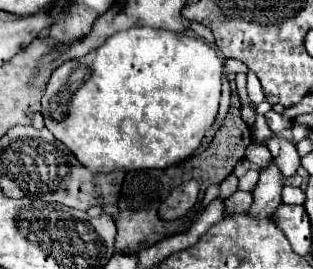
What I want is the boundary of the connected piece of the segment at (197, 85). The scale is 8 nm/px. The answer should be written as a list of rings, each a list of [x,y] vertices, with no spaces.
[[[128,28],[110,36],[90,54],[58,66],[42,96],[42,116],[46,128],[60,140],[88,170],[110,174],[116,170],[168,168],[188,158],[202,142],[206,130],[218,114],[224,66],[202,38],[154,30]]]

